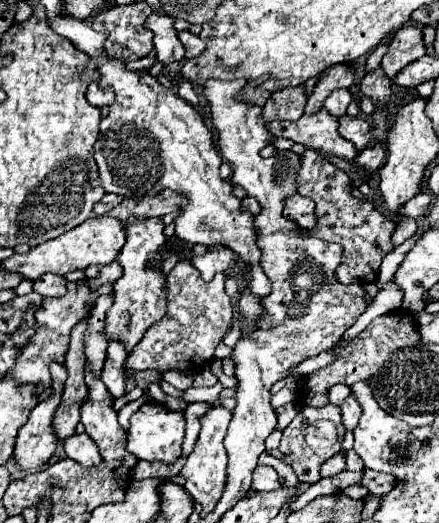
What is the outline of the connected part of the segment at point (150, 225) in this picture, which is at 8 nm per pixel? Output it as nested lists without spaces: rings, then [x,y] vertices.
[[[132,218],[126,228],[126,244],[120,250],[120,266],[124,268],[124,274],[120,280],[114,282],[114,304],[108,310],[104,336],[106,340],[118,340],[124,344],[126,352],[132,352],[132,348],[140,342],[144,332],[166,314],[166,278],[158,268],[148,268],[146,260],[152,252],[160,252],[166,244],[164,224],[160,218],[148,218],[144,222],[136,222]]]

